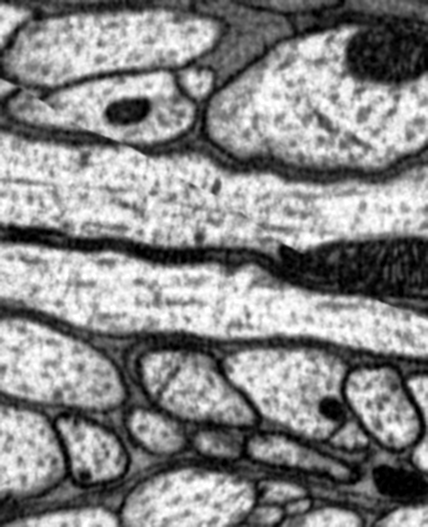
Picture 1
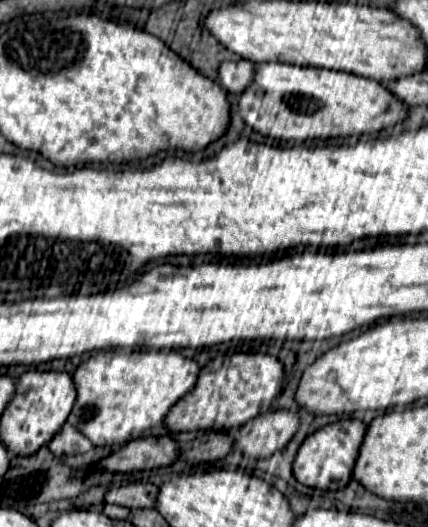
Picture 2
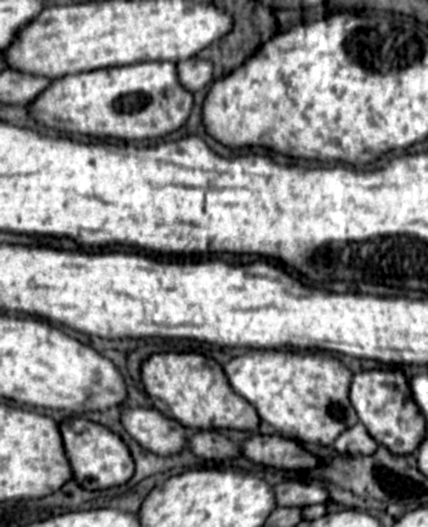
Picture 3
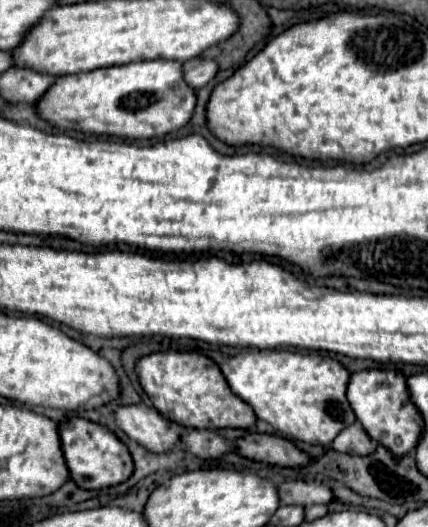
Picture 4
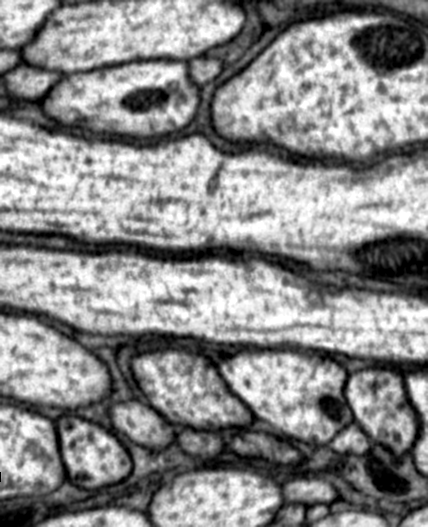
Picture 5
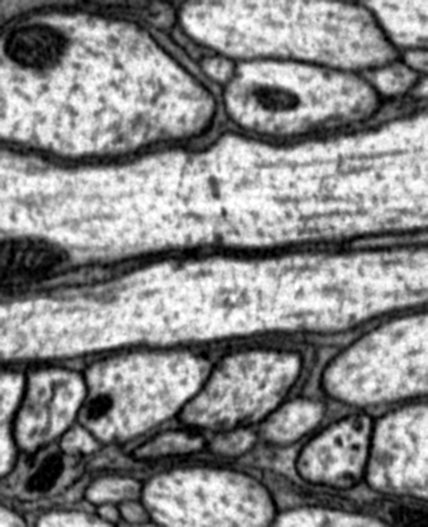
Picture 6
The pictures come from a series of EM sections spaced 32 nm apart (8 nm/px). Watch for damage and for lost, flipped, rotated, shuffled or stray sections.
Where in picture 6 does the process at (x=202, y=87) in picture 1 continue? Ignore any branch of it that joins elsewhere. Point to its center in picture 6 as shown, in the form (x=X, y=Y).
(x=219, y=68)

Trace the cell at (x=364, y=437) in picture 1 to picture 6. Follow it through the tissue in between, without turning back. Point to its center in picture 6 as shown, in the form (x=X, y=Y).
(x=77, y=441)

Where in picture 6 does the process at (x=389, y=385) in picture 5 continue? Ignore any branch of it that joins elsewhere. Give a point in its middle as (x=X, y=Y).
(x=51, y=406)

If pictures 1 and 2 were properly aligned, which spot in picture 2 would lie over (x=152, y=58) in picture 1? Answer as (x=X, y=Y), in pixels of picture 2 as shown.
(x=285, y=52)

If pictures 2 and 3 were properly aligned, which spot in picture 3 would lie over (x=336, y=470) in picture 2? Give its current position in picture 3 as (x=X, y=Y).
(x=91, y=470)

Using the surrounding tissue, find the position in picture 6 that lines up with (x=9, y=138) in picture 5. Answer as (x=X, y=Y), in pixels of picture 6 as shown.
(x=418, y=138)

